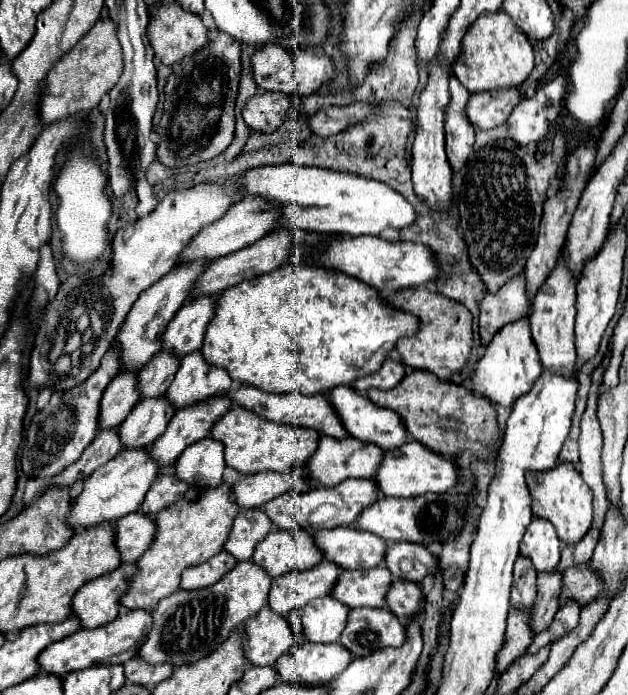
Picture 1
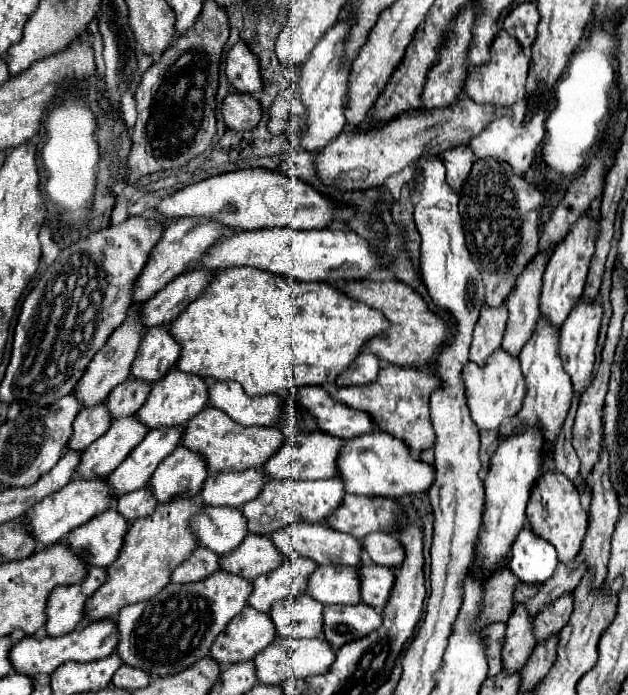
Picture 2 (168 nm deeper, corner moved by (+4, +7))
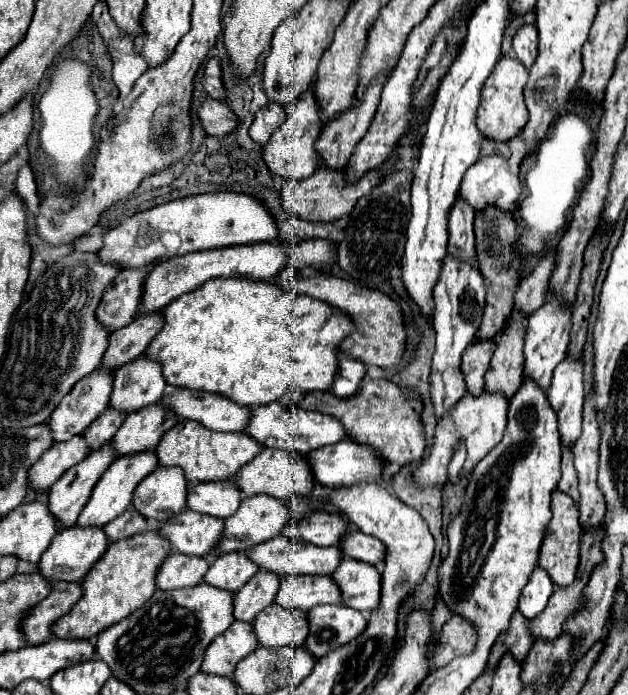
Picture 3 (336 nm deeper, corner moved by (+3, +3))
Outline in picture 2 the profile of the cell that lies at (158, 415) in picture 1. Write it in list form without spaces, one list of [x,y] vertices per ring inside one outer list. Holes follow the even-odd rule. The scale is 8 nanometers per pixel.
[[[124,416],[124,420],[112,420],[110,430],[92,442],[82,454],[82,462],[74,472],[74,478],[84,476],[108,476],[148,434],[144,424],[136,416]]]

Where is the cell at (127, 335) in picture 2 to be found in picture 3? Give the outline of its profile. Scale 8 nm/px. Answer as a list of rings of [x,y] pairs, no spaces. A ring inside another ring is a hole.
[[[97,368],[97,372],[91,372],[89,376],[79,380],[73,386],[73,392],[69,392],[69,396],[65,396],[65,400],[61,400],[61,404],[53,410],[53,416],[49,416],[47,424],[49,428],[53,428],[53,442],[65,442],[75,434],[83,434],[83,430],[109,406],[111,386],[113,386],[113,374],[103,368]]]

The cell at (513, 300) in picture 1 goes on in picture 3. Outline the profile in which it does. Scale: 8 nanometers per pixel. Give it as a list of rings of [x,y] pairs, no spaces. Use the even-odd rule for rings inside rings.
[[[493,340],[473,342],[465,350],[465,356],[461,360],[461,370],[463,370],[463,376],[465,376],[465,384],[467,384],[467,394],[481,396],[483,384],[485,384],[483,376],[489,368],[489,360],[493,356],[493,350],[495,350]]]

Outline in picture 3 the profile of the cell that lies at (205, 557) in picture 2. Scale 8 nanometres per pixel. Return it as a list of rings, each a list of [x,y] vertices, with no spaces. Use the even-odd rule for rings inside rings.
[[[171,552],[157,570],[155,586],[159,590],[175,590],[189,588],[203,582],[203,576],[209,568],[209,562],[199,556],[185,556],[179,552]]]

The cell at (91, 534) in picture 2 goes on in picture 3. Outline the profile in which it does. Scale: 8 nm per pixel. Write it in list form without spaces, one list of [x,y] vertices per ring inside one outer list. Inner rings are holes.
[[[79,526],[65,528],[57,532],[57,536],[53,536],[53,544],[49,544],[37,568],[49,582],[59,582],[59,580],[79,582],[81,576],[85,576],[89,568],[105,554],[105,550],[107,550],[107,540],[101,528],[79,528]]]

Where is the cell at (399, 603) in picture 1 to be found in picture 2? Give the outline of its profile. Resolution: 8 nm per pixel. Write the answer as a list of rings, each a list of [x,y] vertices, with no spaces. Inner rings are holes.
[[[360,564],[360,582],[362,582],[362,600],[378,608],[378,612],[384,610],[384,604],[388,602],[388,596],[392,592],[392,582],[396,582],[394,572],[386,566],[378,564]]]

